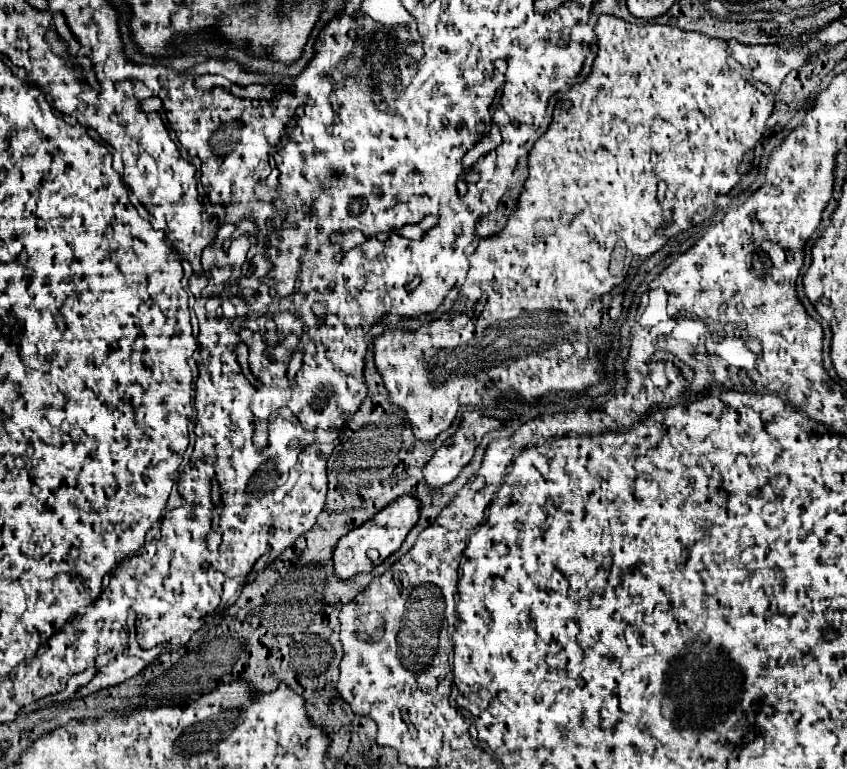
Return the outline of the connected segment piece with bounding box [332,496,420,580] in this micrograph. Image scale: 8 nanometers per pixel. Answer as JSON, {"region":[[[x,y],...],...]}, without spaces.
{"region":[[[402,496],[402,500],[392,502],[390,506],[386,506],[384,510],[380,510],[376,516],[372,516],[366,524],[358,526],[358,528],[350,530],[346,536],[342,536],[338,540],[338,544],[334,546],[334,552],[332,552],[334,574],[338,576],[338,580],[350,580],[350,578],[354,578],[360,572],[372,570],[372,562],[366,558],[366,550],[370,550],[370,548],[378,548],[378,552],[380,552],[380,560],[376,564],[384,562],[390,554],[394,554],[402,546],[406,534],[410,532],[410,528],[418,520],[418,516],[420,516],[418,506],[420,504],[418,504],[416,498]]]}

